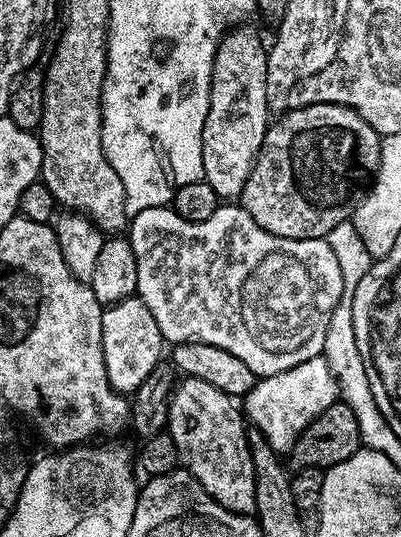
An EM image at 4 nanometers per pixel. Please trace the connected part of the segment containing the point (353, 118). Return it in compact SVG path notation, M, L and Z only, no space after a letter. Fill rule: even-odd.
M316 104L315 106L307 106L306 108L289 108L284 114L278 115L270 123L268 130L266 130L263 146L259 146L259 154L247 174L247 182L241 191L239 203L241 207L247 210L247 214L251 214L251 218L255 218L255 222L259 222L259 226L263 226L263 230L267 230L279 238L319 240L328 237L329 232L335 230L335 226L346 223L352 217L356 208L364 202L366 193L371 187L371 181L380 168L382 139L382 136L371 125L363 122L363 118L355 110L351 110L347 106Z

